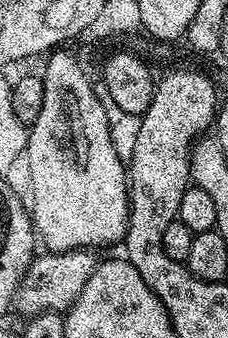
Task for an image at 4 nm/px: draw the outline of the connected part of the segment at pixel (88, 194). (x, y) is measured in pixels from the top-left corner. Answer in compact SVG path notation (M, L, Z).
M57 48L46 57L45 70L41 72L43 87L45 88L44 103L41 104L40 115L28 129L27 134L27 168L29 170L29 184L31 186L31 202L29 198L29 212L32 216L32 225L36 233L49 252L67 252L78 249L92 249L95 246L105 244L120 243L127 234L128 212L130 210L130 198L127 188L127 166L124 159L117 156L115 142L112 140L111 129L109 128L108 118L105 116L105 108L98 100L92 79L89 80L82 64L78 58L67 48Z

